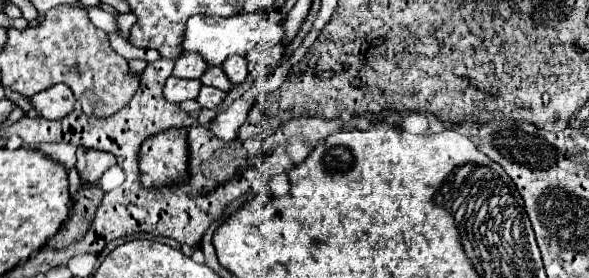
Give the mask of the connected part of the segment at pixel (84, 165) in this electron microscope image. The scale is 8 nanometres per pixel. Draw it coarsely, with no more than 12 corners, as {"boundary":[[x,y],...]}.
{"boundary":[[77,148],[77,172],[83,182],[97,184],[115,164],[103,150]]}

